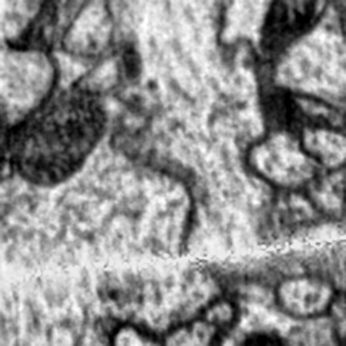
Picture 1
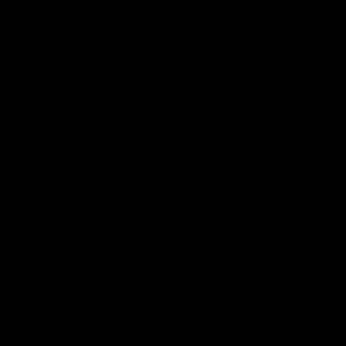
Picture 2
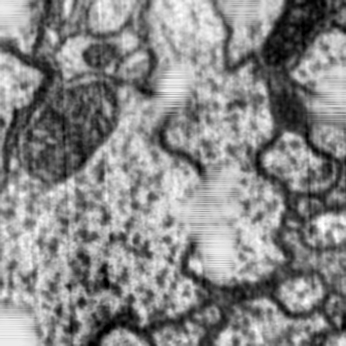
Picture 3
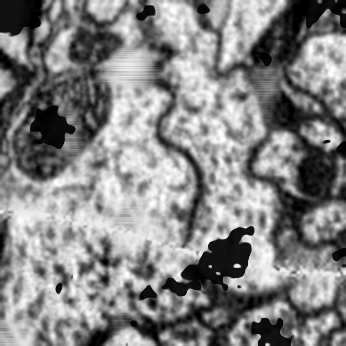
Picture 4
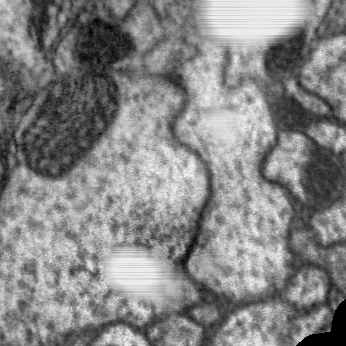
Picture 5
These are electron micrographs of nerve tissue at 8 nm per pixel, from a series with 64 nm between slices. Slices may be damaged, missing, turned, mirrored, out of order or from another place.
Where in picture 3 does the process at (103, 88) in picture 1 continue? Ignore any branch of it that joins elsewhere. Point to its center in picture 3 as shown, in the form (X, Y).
(136, 68)

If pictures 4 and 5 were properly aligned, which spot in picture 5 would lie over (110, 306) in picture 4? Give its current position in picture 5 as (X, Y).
(101, 304)

